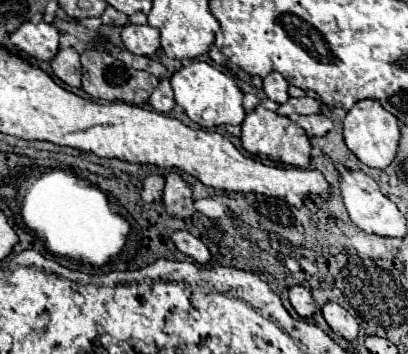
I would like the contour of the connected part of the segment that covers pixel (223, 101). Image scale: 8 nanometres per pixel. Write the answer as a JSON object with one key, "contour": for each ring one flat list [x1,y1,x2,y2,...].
{"contour":[[203,60,189,62,187,66,183,66,181,70,177,70,171,76,171,86,173,86,175,102,185,110,189,120,199,124,201,128,221,126,221,124,239,126,245,118,241,90,237,88,237,84,233,82,231,76,213,68,209,62,203,62]]}

